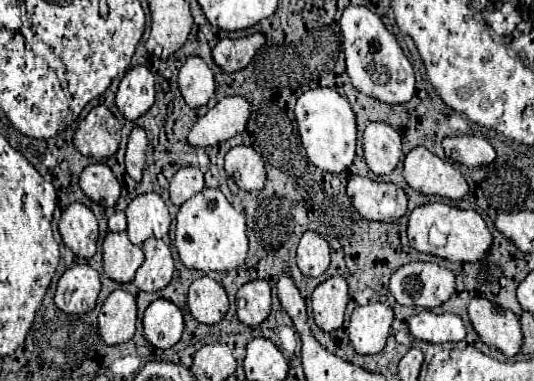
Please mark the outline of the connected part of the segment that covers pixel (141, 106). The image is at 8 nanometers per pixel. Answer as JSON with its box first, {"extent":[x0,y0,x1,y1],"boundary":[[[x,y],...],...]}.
{"extent":[116,65,154,121],"boundary":[[[144,65],[132,67],[120,81],[116,105],[120,113],[134,121],[144,115],[154,103],[154,77]]]}

